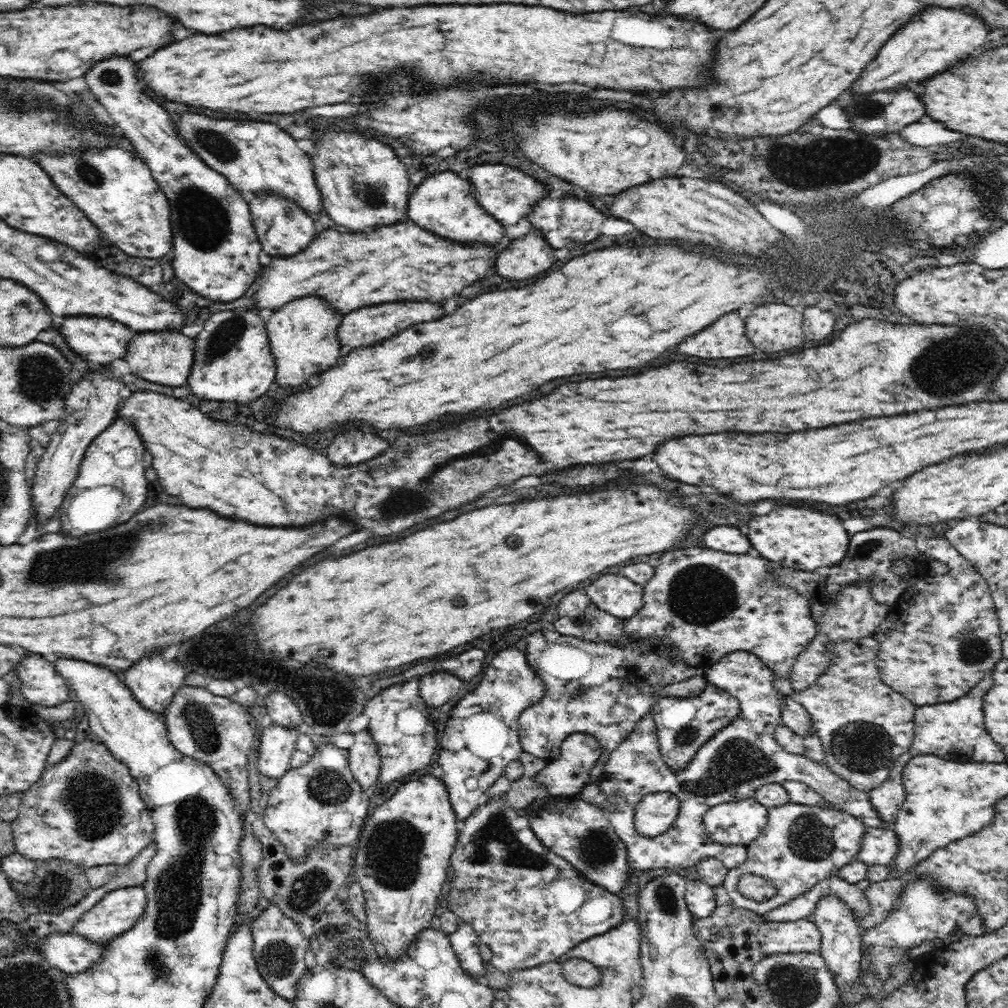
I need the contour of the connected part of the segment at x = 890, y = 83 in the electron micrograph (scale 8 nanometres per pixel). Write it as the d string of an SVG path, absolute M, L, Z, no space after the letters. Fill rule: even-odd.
M926 8L914 22L908 22L890 38L882 50L878 52L876 60L866 66L866 70L858 77L854 86L851 87L851 94L870 94L892 88L908 86L910 82L924 82L962 58L966 58L974 48L982 46L986 42L986 26L980 22L978 16L962 10L942 10L942 8Z

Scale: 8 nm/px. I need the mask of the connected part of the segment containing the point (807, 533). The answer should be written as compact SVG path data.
M774 506L770 514L754 516L750 520L748 540L768 560L780 562L786 568L814 571L818 566L838 564L848 550L850 536L842 526L842 520L820 510L796 508L796 506Z

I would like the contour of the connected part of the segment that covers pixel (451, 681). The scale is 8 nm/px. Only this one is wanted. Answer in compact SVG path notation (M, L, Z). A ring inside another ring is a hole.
M432 672L418 676L419 693L429 708L444 706L462 689L463 681L448 672Z

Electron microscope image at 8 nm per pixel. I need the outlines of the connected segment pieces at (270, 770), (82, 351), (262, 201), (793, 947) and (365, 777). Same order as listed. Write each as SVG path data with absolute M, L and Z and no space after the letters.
M266 722L261 734L258 756L255 759L258 764L254 764L254 767L260 770L260 776L270 779L282 778L289 769L300 730L303 729L284 728Z
M70 316L64 320L60 334L66 338L68 346L82 357L88 365L98 367L107 365L116 360L116 358L124 358L126 356L126 348L132 340L132 330L128 326L122 326L122 322L114 322L104 317L93 316Z
M258 192L249 201L249 209L258 240L264 252L270 256L294 256L302 252L316 236L313 217L290 198L271 192Z
M808 918L788 922L762 921L757 933L763 956L820 951L820 931Z
M366 728L353 734L353 744L347 749L349 767L362 789L379 784L381 756L370 731Z

